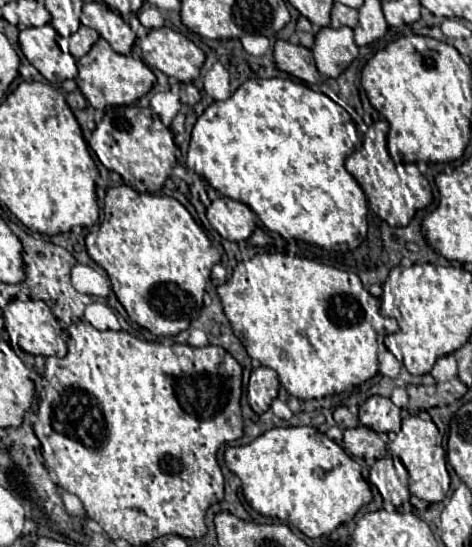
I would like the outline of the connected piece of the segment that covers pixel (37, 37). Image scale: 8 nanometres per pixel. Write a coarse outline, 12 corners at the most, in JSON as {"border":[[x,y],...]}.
{"border":[[23,28],[25,58],[51,82],[77,76],[67,38]]}

